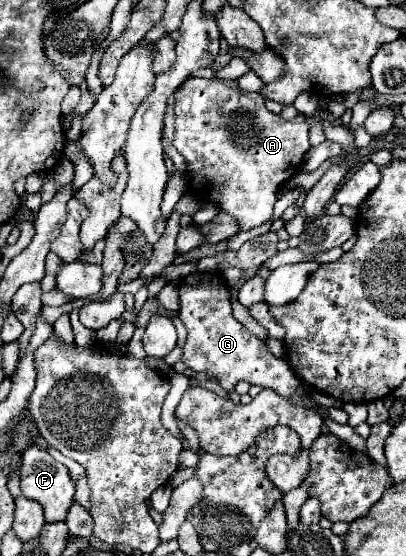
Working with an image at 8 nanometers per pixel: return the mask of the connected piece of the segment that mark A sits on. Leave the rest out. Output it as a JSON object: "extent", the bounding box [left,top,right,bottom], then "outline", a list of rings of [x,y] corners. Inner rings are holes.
{"extent":[174,78,308,230],"outline":[[[188,78],[176,92],[174,114],[174,148],[186,158],[192,190],[198,188],[199,190],[194,190],[196,194],[206,194],[210,200],[220,204],[222,212],[236,216],[242,230],[250,230],[270,222],[278,188],[282,186],[282,182],[300,172],[304,152],[308,150],[308,124],[304,122],[304,116],[298,114],[298,118],[286,122],[282,120],[282,116],[266,110],[264,98],[260,94],[240,90],[236,80],[218,78]]]}

